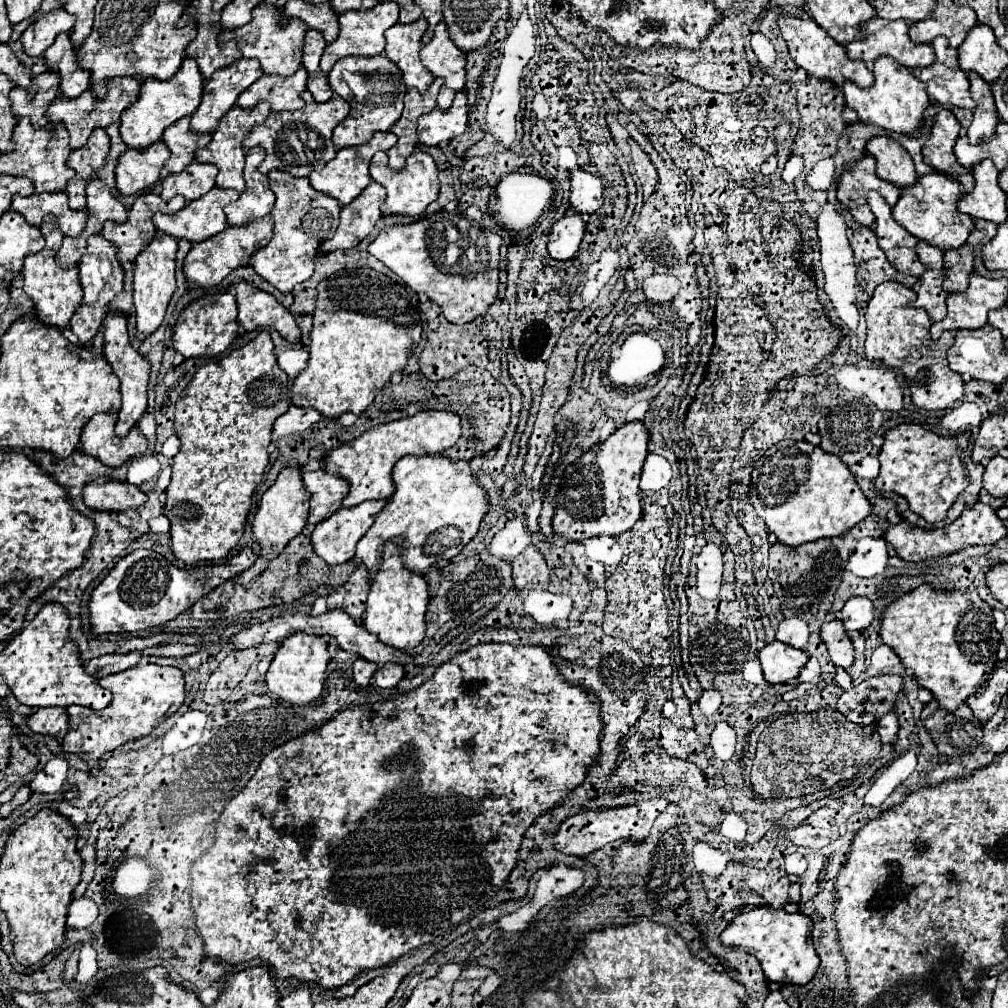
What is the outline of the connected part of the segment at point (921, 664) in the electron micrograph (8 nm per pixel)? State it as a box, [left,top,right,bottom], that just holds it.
[879,584,999,712]

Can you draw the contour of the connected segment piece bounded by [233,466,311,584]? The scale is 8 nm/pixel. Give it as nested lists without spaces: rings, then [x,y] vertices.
[[[299,466],[283,468],[279,472],[275,484],[261,496],[261,502],[259,502],[259,508],[257,508],[257,514],[253,520],[253,538],[259,540],[259,544],[261,544],[259,558],[255,560],[255,564],[249,570],[245,570],[233,578],[237,584],[247,584],[251,578],[257,578],[261,572],[265,572],[269,562],[279,556],[279,552],[287,546],[287,542],[305,528],[307,514],[309,514],[309,498],[311,498],[311,494],[307,492],[307,488],[303,484],[301,468]]]

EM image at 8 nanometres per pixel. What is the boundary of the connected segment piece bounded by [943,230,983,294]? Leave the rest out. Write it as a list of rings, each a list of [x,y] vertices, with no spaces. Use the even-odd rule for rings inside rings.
[[[973,230],[967,242],[961,248],[947,248],[945,250],[945,292],[963,292],[967,288],[967,278],[973,272],[973,256],[975,250],[983,240],[983,230]]]

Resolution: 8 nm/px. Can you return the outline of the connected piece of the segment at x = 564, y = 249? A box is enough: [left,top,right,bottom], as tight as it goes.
[547,212,585,262]

